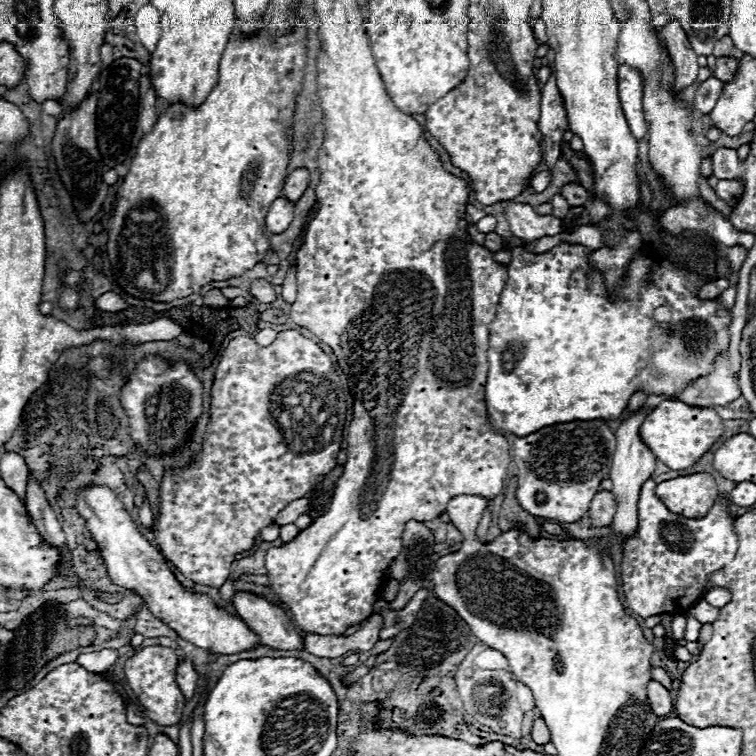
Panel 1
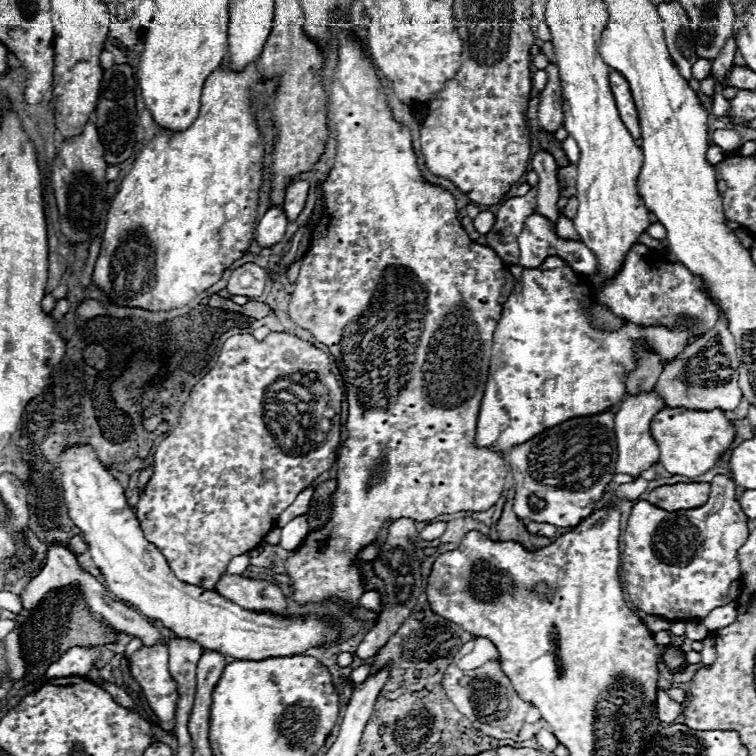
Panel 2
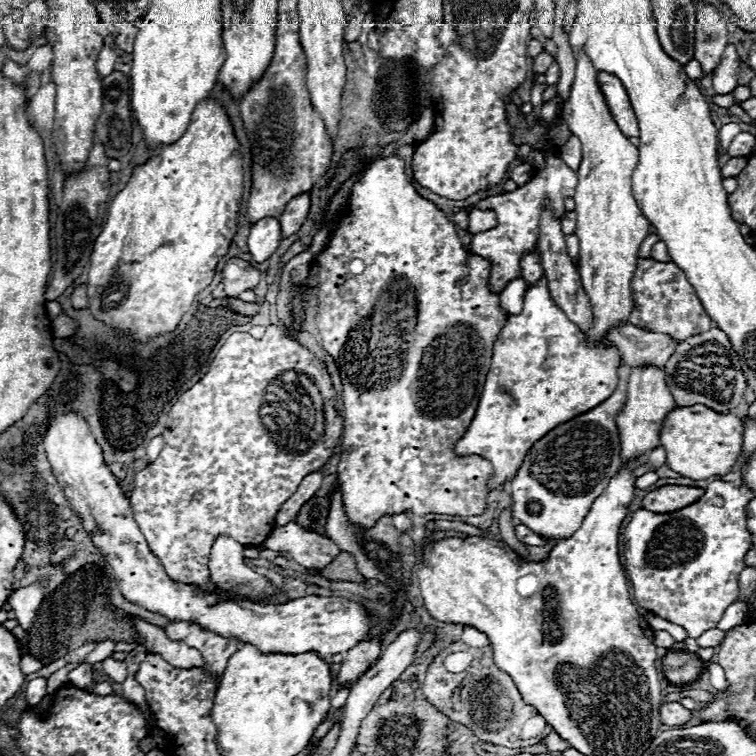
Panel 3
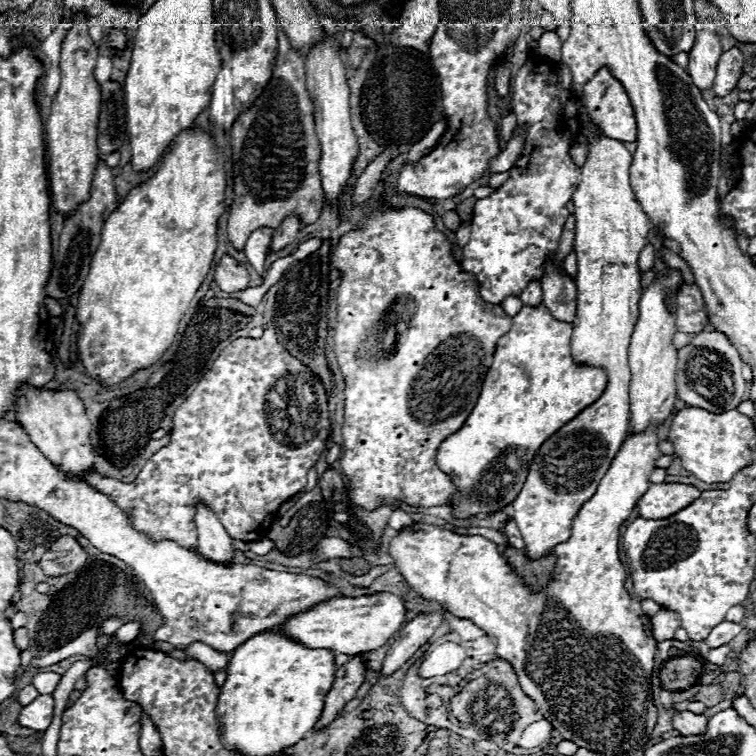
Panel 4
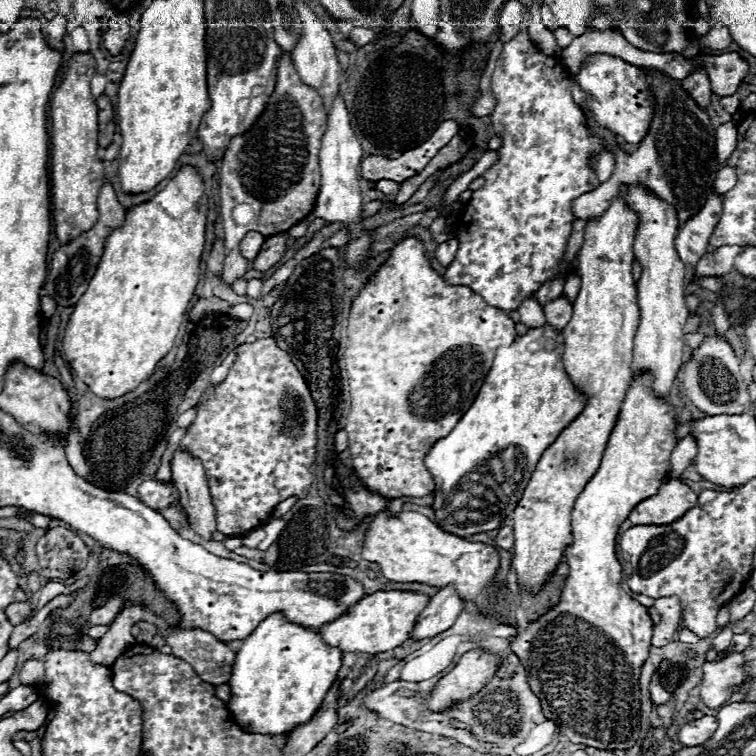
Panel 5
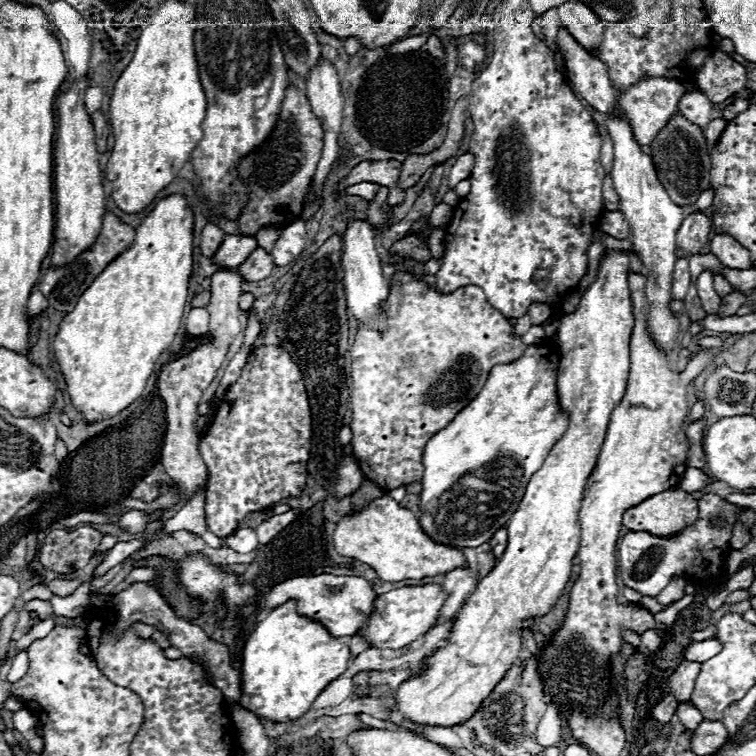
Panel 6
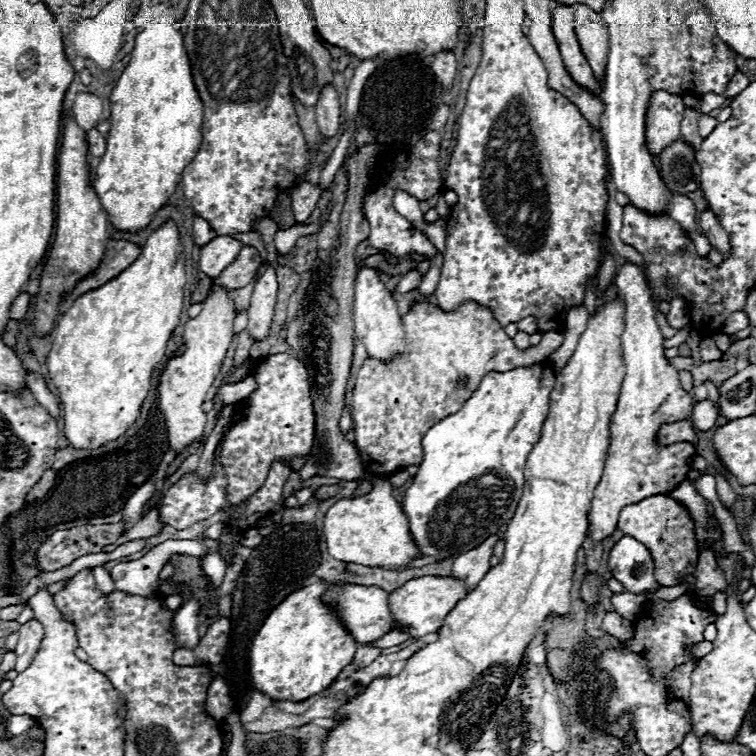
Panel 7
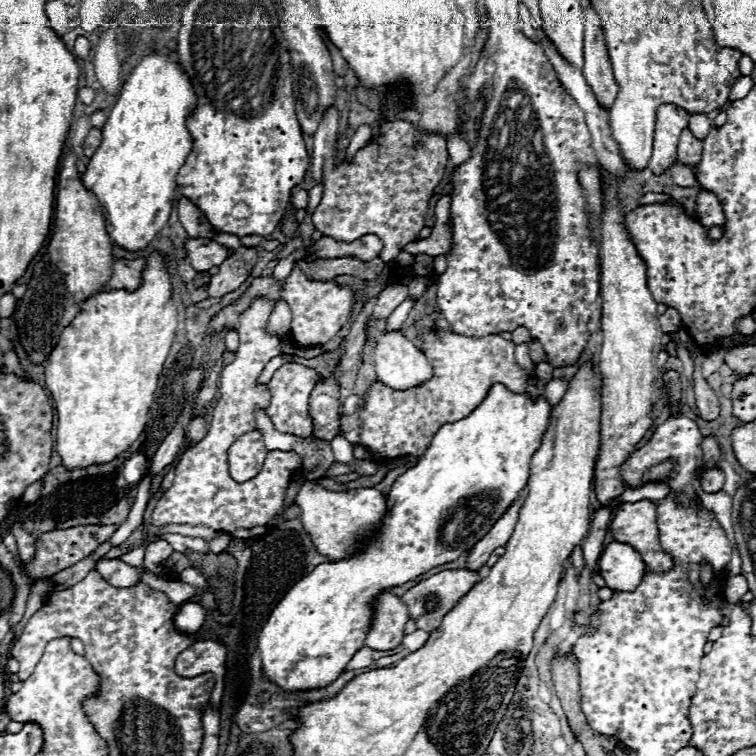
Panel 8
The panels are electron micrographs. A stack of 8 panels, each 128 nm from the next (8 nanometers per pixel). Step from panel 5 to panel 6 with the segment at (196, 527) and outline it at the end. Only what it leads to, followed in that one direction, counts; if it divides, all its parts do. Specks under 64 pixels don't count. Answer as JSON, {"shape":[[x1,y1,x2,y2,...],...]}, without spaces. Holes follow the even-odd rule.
{"shape":[[224,268,216,270,216,274,212,276,212,284,210,284,210,302,204,306,206,312,210,314,206,334,202,336,202,340,194,346,190,354,162,366,158,374,156,386,166,406,166,424,168,424,164,448,162,448,162,464,168,476,174,478,176,484,184,490,186,498,190,498,194,490,202,486,206,480,206,464,198,450,198,440,200,440,198,426,196,426,200,418,198,404,202,400,204,390,216,378,216,372,220,370,230,344,236,340,240,332,240,320,238,320,238,314,240,314,238,300,242,294,240,286,242,286,242,278,236,270,224,270]]}

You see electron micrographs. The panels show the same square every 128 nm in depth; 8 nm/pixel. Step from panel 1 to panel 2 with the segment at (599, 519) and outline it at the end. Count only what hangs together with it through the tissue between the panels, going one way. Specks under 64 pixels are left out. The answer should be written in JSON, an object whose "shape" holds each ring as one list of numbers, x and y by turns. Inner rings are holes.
{"shape":[[638,478,636,482,628,482,628,484,622,484,618,486,612,494,618,496,618,498,626,498,626,500,636,500,640,494,644,494,648,488,648,480,644,478]]}

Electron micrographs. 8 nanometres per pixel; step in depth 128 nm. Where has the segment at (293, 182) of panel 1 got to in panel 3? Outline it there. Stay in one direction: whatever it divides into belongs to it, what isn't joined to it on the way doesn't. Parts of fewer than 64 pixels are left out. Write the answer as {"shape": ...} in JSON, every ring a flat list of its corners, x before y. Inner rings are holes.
{"shape":[[300,194,294,200,290,200,290,204,286,204,286,208,280,216,282,238,290,238,292,234,296,234,300,230,300,226,304,224,304,220,308,216,308,210,310,210,310,198,306,194]]}

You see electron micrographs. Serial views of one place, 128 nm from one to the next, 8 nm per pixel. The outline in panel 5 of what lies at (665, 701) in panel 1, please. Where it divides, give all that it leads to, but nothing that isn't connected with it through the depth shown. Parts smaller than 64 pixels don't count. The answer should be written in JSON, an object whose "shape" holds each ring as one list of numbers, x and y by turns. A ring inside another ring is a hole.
{"shape":[[704,716,700,720,690,720,686,722,680,732,678,732,678,740,682,746,694,746,694,744,704,744,714,730,718,728,718,720,716,716]]}

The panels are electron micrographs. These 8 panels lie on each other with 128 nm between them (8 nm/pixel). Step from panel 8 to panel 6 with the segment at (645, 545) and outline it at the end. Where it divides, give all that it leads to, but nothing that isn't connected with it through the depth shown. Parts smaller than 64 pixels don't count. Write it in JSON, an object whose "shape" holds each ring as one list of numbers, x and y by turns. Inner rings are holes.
{"shape":[[674,488,646,498,624,512,622,524,634,532,678,536,698,520,698,502,692,494],[672,576,670,584,656,596,658,602,662,602,662,604,672,604,672,602,680,600,680,598,684,596,684,586,686,586,686,582,684,582,682,576]]}

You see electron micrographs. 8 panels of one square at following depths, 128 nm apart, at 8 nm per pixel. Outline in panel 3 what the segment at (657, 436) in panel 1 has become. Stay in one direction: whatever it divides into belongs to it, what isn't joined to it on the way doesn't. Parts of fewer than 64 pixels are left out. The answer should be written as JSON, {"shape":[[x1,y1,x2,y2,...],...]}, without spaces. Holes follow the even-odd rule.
{"shape":[[694,404,676,408,668,414,660,444,666,448,666,462,674,472,690,480,706,480,710,476,726,476,734,468,738,456,742,454,742,432,742,418]]}

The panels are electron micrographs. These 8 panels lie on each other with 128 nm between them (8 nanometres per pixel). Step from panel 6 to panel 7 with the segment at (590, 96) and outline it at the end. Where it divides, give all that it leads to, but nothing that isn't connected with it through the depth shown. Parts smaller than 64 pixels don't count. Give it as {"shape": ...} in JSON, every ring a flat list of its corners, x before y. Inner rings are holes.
{"shape":[[566,4,556,6,552,20,554,20,554,24,552,24,554,36,556,36,560,56,564,60,566,70,580,86,598,94,598,82,594,80,594,74,582,54,582,48,580,48,576,32,574,32,574,6,566,6]]}

